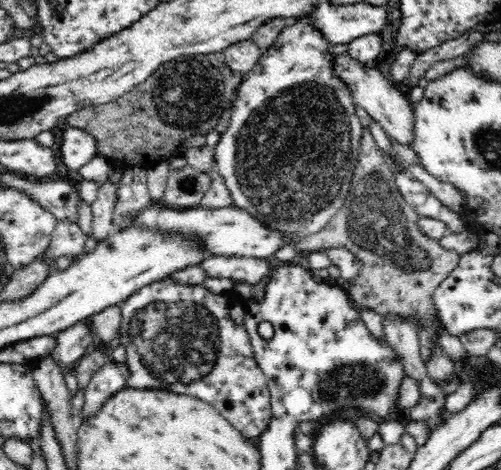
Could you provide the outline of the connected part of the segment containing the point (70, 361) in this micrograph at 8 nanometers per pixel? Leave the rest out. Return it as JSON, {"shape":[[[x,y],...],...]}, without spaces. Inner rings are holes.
{"shape":[[[79,321],[64,331],[58,331],[54,338],[56,345],[53,349],[53,358],[64,368],[76,366],[86,355],[86,349],[92,341],[89,324],[84,321]]]}

